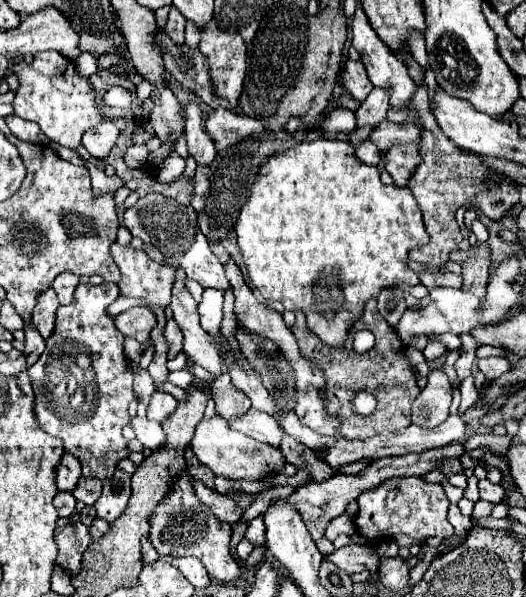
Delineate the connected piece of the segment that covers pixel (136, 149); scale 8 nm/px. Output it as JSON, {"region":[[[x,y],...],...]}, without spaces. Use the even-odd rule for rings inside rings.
{"region":[[[145,145],[130,147],[125,156],[126,163],[130,168],[136,169],[147,162],[149,152]]]}

